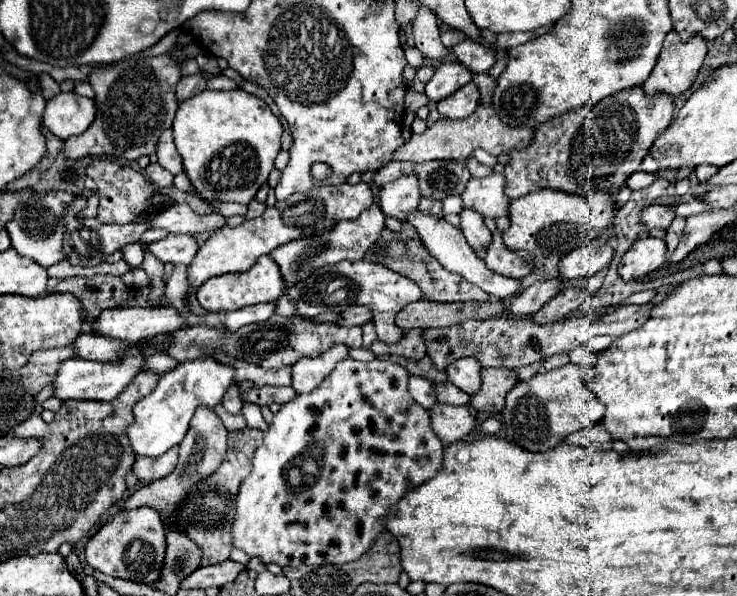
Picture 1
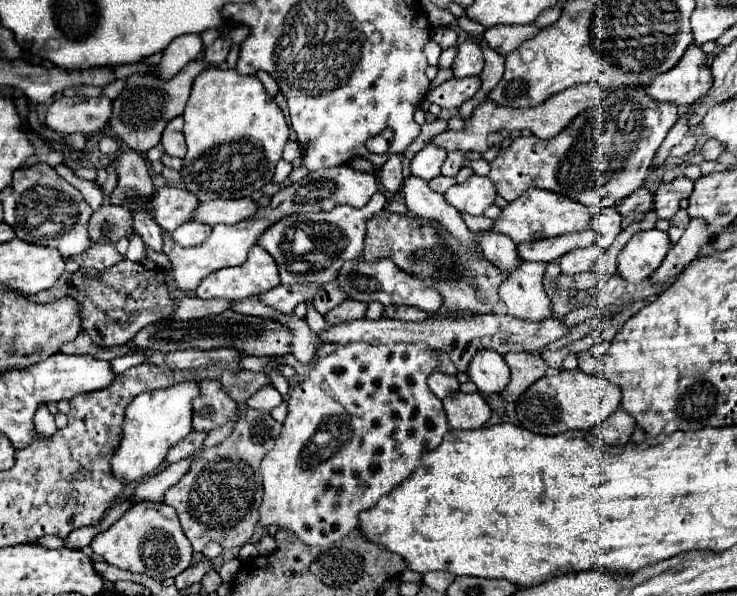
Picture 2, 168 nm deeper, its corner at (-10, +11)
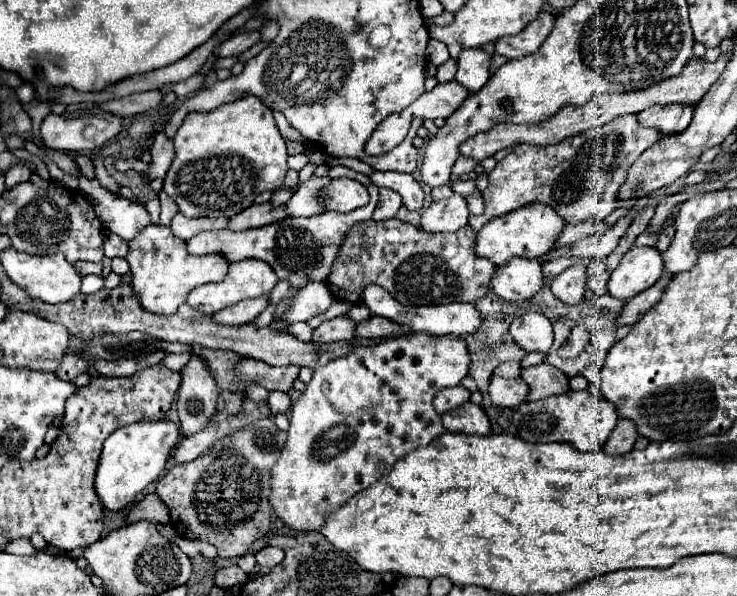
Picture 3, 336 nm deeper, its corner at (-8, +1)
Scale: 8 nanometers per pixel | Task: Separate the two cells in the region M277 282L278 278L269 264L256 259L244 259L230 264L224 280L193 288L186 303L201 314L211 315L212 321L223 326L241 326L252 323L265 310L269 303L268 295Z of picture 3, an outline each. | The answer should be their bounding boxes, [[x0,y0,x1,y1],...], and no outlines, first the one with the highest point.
[[186,259,278,315],[211,296,269,326]]

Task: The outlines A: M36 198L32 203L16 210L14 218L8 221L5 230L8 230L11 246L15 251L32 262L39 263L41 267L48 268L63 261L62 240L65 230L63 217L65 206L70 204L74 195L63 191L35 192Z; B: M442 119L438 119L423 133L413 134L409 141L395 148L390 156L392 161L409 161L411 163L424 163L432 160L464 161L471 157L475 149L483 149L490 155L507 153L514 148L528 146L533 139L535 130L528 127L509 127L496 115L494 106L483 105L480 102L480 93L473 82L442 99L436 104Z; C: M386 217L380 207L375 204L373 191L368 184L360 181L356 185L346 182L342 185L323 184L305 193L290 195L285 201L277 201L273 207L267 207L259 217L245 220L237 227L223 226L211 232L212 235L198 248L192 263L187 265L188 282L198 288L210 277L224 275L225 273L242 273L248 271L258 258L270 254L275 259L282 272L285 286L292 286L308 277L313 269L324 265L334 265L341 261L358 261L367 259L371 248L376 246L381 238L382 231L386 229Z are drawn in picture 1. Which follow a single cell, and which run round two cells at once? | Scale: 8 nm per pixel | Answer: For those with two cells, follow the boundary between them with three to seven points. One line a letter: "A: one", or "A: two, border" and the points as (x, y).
A: one
B: two, border (480, 104), (464, 118), (442, 118)
C: two, border (374, 203), (354, 219), (340, 220), (330, 230), (286, 242), (270, 254)

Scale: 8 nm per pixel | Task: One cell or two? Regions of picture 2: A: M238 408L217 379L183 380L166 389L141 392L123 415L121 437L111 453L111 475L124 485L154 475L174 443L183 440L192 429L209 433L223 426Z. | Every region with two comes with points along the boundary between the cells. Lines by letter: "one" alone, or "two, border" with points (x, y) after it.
A: two, border (199, 380), (197, 382), (198, 392), (191, 400), (191, 425), (193, 428)

